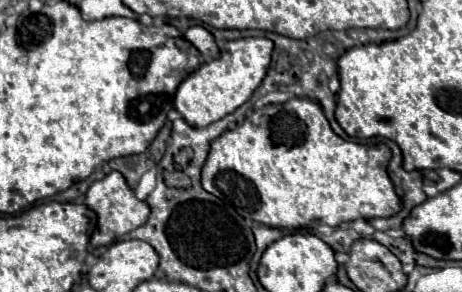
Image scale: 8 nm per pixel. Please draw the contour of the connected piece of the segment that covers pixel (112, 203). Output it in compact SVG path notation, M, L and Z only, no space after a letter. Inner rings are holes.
M110 172L106 178L102 180L96 180L88 192L86 192L86 200L84 204L96 212L98 216L98 224L96 224L96 230L94 234L90 236L90 244L94 248L98 246L108 246L112 244L114 240L118 240L120 236L136 230L140 224L144 224L144 220L148 218L148 206L146 202L138 200L134 196L134 192L130 190L130 186L126 184L124 176L120 172Z

